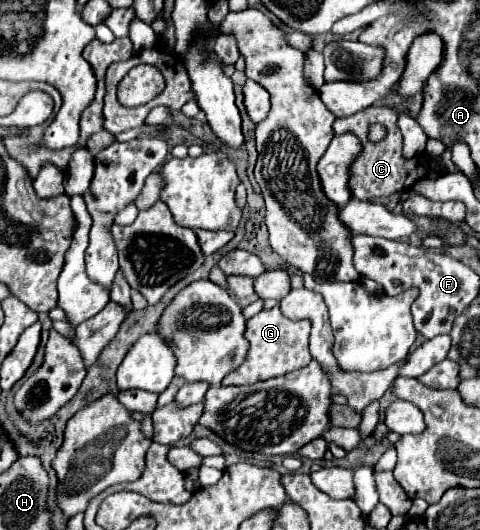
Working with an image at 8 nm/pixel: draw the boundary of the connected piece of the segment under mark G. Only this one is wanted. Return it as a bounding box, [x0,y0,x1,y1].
[222,307,312,385]

